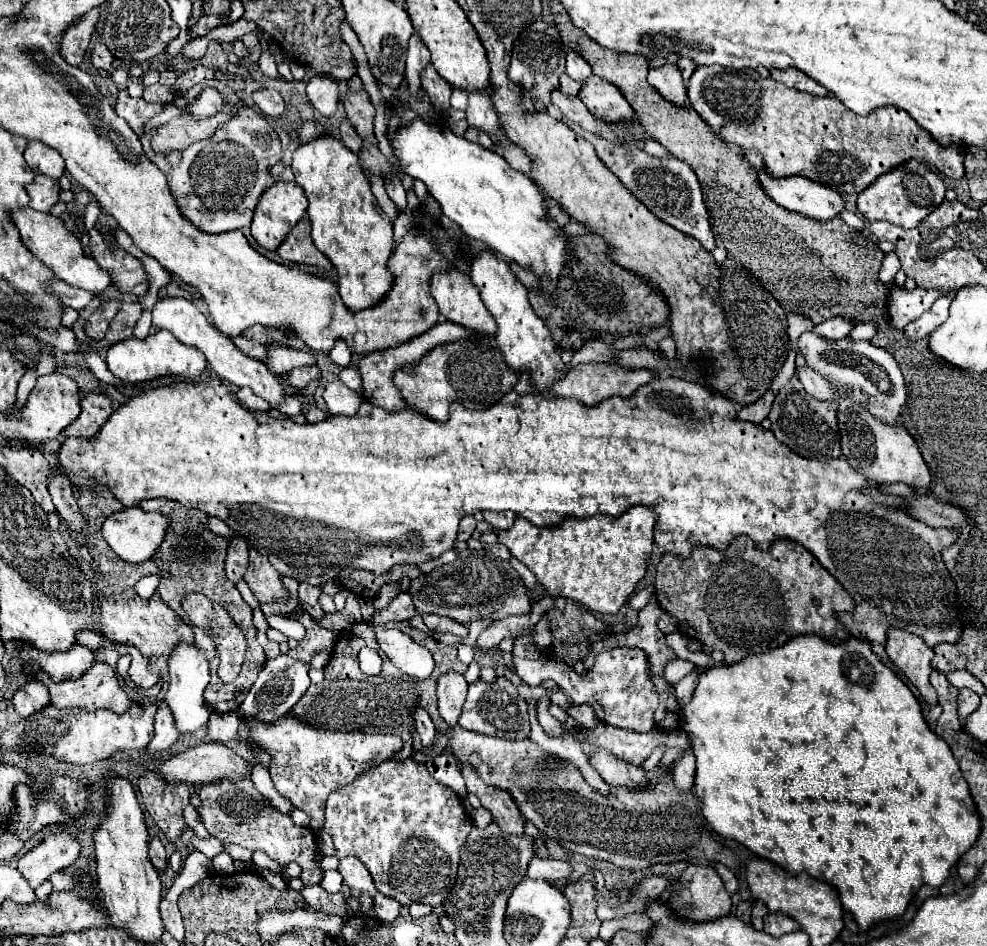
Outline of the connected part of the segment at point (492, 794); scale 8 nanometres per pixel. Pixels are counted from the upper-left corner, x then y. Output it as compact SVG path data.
M460 762L458 768L464 776L468 794L478 796L482 806L492 814L494 824L498 824L498 828L502 832L522 836L524 834L524 820L520 816L520 810L516 808L516 802L512 800L512 796L500 788L492 788L492 786L484 784L480 780L480 776L468 764Z

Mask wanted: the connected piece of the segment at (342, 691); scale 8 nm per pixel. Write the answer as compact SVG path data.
M364 622L350 624L338 636L338 642L336 642L334 652L332 652L332 660L324 668L326 678L324 678L322 686L310 686L306 690L306 694L300 698L300 702L290 710L290 714L300 716L304 722L314 724L316 728L348 730L348 732L358 730L358 732L376 732L376 734L398 734L404 740L404 748L402 748L402 752L396 754L396 758L408 758L410 756L410 744L412 744L410 728L414 728L412 714L418 706L422 706L426 712L430 712L430 718L436 724L438 732L446 732L448 726L442 720L442 716L438 714L438 706L436 706L436 678L444 672L450 672L450 670L464 674L464 670L468 666L458 660L456 646L438 644L438 642L432 640L432 636L428 632L420 632L412 626L406 628L406 634L410 634L410 638L416 644L430 650L430 654L436 662L436 668L434 668L430 678L426 678L426 680L412 678L412 676L396 670L390 660L384 660L384 668L382 668L380 676L374 678L374 676L362 674L362 670L358 668L360 648L368 646L368 648L374 648L376 652L380 652L380 646L374 640L374 630L372 630L370 624L364 624Z

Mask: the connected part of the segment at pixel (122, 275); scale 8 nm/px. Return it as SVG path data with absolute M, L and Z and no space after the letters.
M92 198L90 204L86 206L84 214L84 224L90 234L90 250L92 258L104 268L106 272L112 272L112 282L118 286L120 292L130 292L136 296L144 296L148 292L148 276L134 256L130 256L126 250L116 246L114 250L108 248L104 242L102 234L94 228L94 217L99 217L101 209L97 206L96 200Z

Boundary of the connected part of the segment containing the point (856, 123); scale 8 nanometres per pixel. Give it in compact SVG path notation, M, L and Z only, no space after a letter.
M698 66L688 82L692 108L712 130L742 150L758 150L772 176L806 176L840 194L862 192L878 176L908 160L934 166L950 180L964 178L964 152L956 146L940 148L928 132L898 108L878 108L866 118L856 116L836 98L818 98L776 80L760 80L756 70L728 70Z

